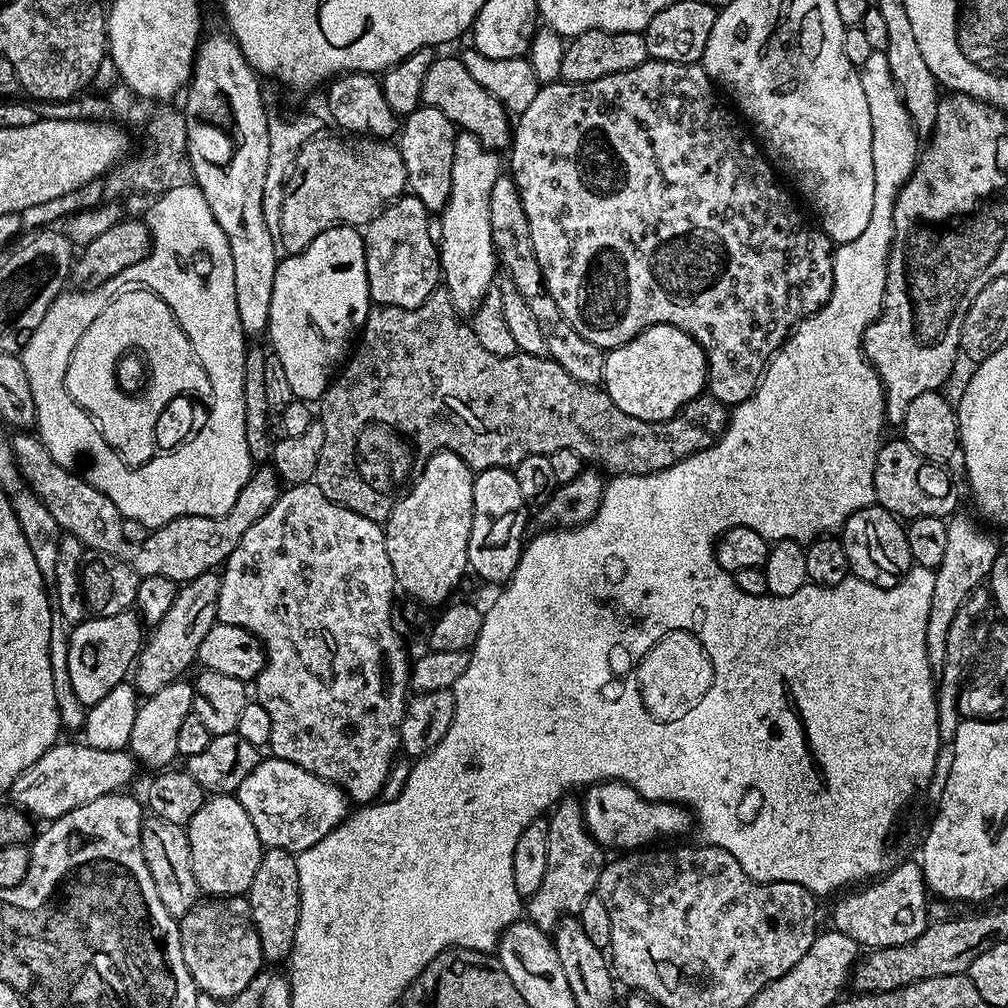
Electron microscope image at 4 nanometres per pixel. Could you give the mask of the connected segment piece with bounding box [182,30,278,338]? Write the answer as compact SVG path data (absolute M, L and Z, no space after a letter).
M221 30L221 32L212 32L203 37L201 39L197 50L196 50L196 63L192 65L192 78L188 81L186 85L186 93L188 92L188 97L185 98L184 104L182 104L182 111L185 116L186 120L186 134L188 135L188 150L187 150L187 159L186 164L189 168L192 167L192 176L191 179L194 181L196 187L200 188L202 190L202 194L206 198L206 202L210 206L210 210L214 214L214 218L218 222L218 226L222 226L222 234L226 234L226 242L230 242L230 258L234 258L234 298L238 302L238 322L242 322L242 330L244 331L245 337L252 338L252 336L264 336L265 333L267 333L268 330L268 319L270 318L270 302L272 301L272 295L274 294L274 274L276 273L276 266L278 263L278 255L276 256L276 252L278 253L278 240L274 237L272 237L267 232L267 226L266 226L266 219L263 217L262 212L262 198L263 198L263 186L266 183L266 174L267 174L267 163L269 161L269 153L270 153L270 147L269 147L269 135L267 134L267 114L269 112L269 109L266 107L264 102L264 95L265 93L260 90L260 83L262 83L261 77L258 75L255 68L252 67L251 64L248 63L248 59L242 54L242 50L238 46L238 42L234 39L232 39L231 35L227 31Z

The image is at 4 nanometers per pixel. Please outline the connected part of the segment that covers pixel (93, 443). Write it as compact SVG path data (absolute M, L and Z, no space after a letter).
M65 290L57 296L55 302L46 310L46 318L38 322L38 330L28 337L26 351L22 359L27 366L26 378L30 378L30 390L34 393L34 406L36 407L35 431L40 440L50 450L50 458L58 462L63 468L75 470L84 477L90 486L102 490L110 502L114 502L117 513L136 524L141 524L144 530L160 528L166 522L183 516L224 516L234 506L242 486L252 477L254 461L250 450L246 446L246 440L228 440L228 452L188 452L184 460L180 460L180 447L176 446L168 453L157 454L139 468L130 468L120 460L120 455L102 438L102 434L94 430L94 421L88 413L83 412L72 401L70 394L64 385L66 370L70 366L73 341L68 340L68 316L72 318L72 324L77 333L84 332L88 328L88 304L84 308L76 308L80 304L80 290L76 290L76 300L72 300L72 290Z

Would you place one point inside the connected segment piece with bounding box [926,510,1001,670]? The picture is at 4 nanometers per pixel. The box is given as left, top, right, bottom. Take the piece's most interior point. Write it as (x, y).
(971, 551)

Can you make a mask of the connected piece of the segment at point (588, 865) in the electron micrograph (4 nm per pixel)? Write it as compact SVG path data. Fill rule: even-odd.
M575 839L575 843L572 845L572 849L569 850L566 860L560 860L556 857L556 843L549 843L548 853L546 854L546 872L542 878L542 884L538 886L535 894L527 897L526 900L526 916L531 923L536 924L537 927L543 930L552 930L565 916L578 914L582 910L582 902L586 902L586 898L590 898L595 893L600 872L606 863L605 857L595 856L597 847L586 847L584 842Z

